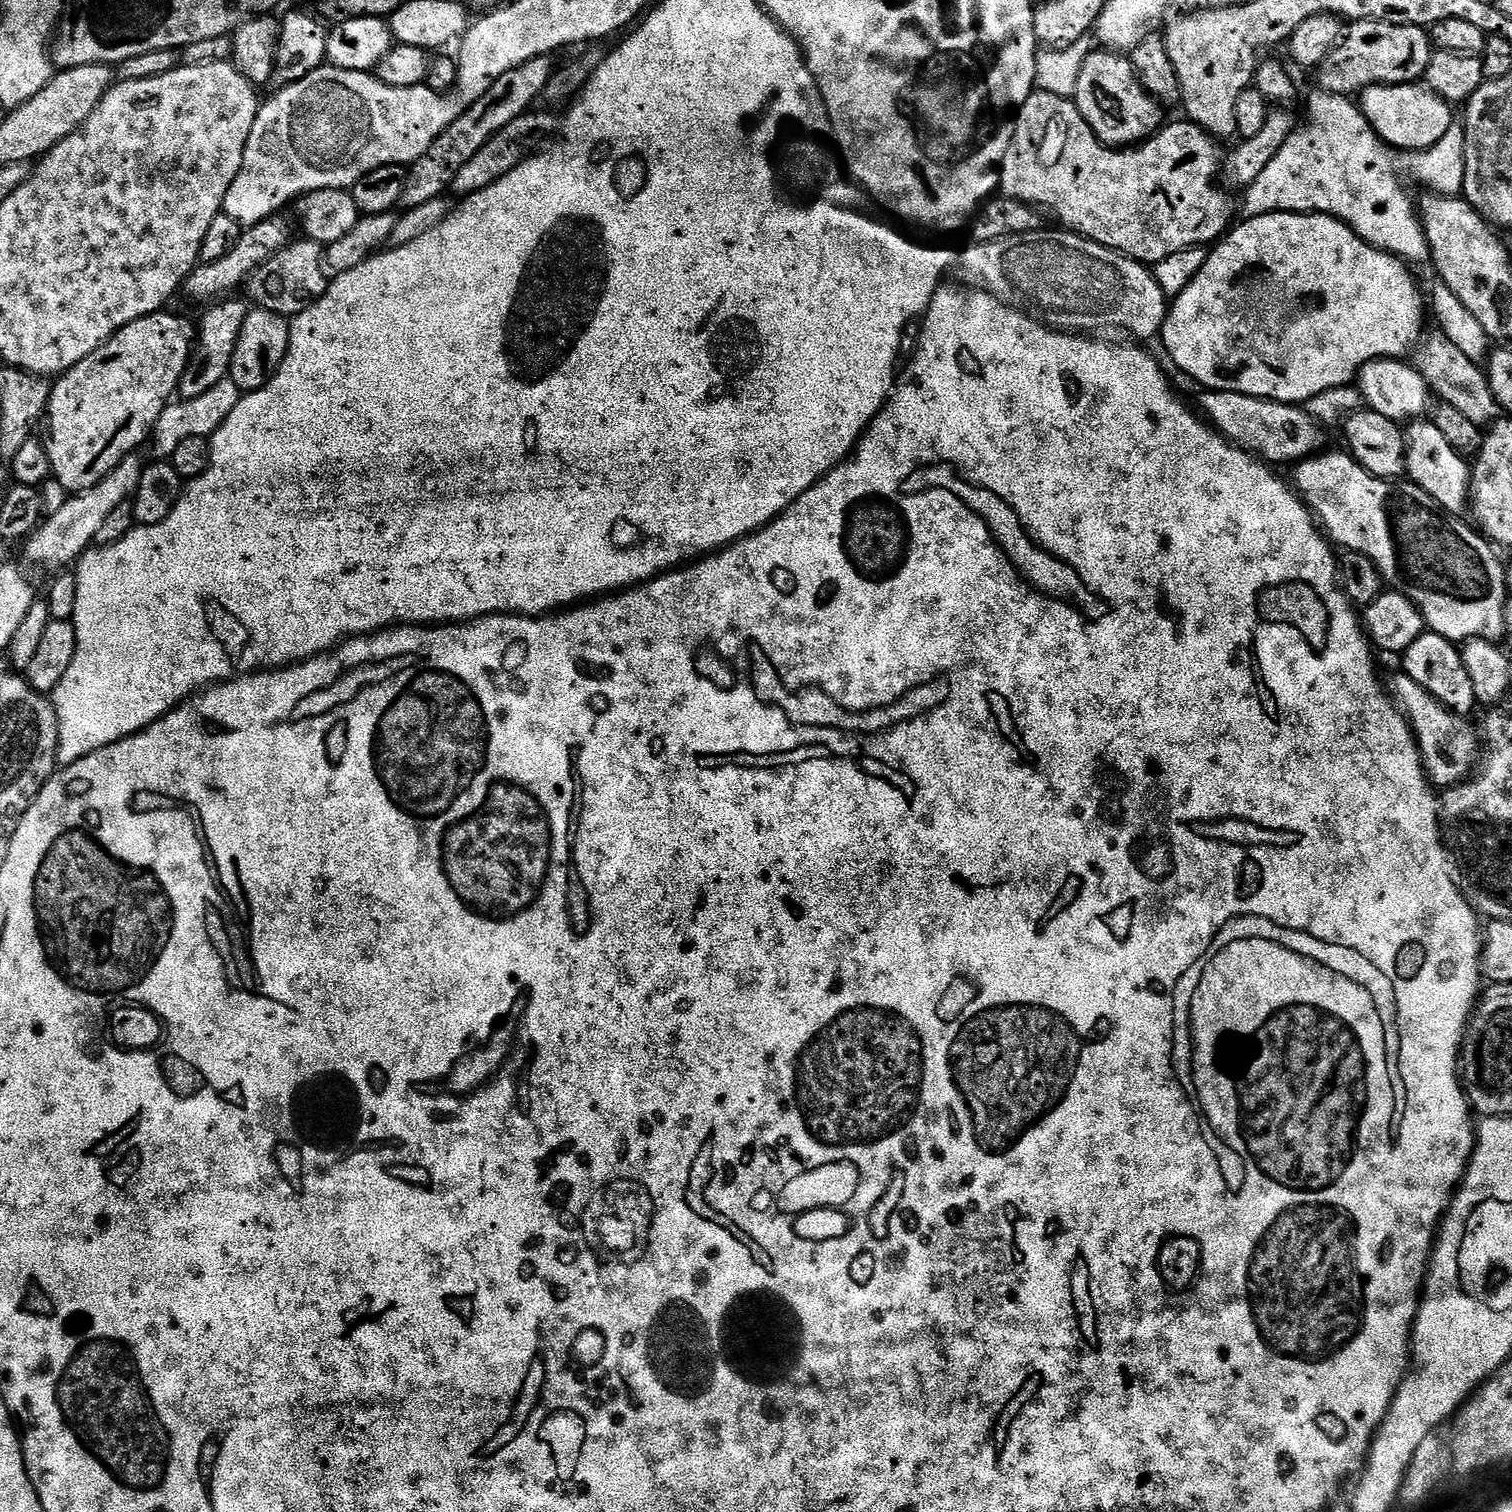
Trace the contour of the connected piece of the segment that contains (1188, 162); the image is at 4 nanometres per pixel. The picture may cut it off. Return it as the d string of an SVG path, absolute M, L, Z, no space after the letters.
M1033 91L1032 96L1018 110L1016 136L1012 140L1012 149L1009 150L1008 156L1004 159L1004 163L1000 168L999 191L1003 195L1015 200L1021 200L1041 210L1049 208L1064 223L1061 225L1065 229L1075 230L1081 236L1086 236L1088 239L1107 248L1112 248L1116 252L1123 252L1126 256L1133 256L1135 260L1149 266L1155 266L1160 260L1166 259L1172 254L1177 254L1178 251L1211 245L1213 242L1219 241L1229 231L1230 225L1233 223L1232 204L1228 201L1227 194L1216 185L1216 179L1222 176L1222 156L1220 160L1220 148L1216 145L1218 143L1216 136L1200 125L1193 124L1187 118L1181 120L1181 124L1165 123L1159 131L1135 146L1113 146L1105 144L1096 135L1096 131L1088 125L1088 119L1080 112L1075 99L1059 96L1053 92Z

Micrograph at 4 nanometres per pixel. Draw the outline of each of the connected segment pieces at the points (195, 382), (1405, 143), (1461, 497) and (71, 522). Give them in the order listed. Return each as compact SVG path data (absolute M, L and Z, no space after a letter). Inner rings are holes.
M224 298L213 303L205 311L209 312L198 320L198 343L195 345L191 360L188 361L188 369L184 372L178 389L183 399L198 398L199 395L206 394L208 390L218 386L218 382L230 376L235 347L238 346L238 336L242 334L243 323L246 322L250 311L247 299L236 299Z
M1420 82L1372 84L1359 93L1358 104L1385 143L1398 150L1423 150L1434 146L1454 121L1453 105Z
M1416 418L1407 425L1406 446L1406 472L1412 483L1425 488L1447 512L1459 513L1460 507L1469 503L1470 485L1474 480L1474 472L1469 461L1468 464L1464 461L1465 453L1452 444L1449 433L1444 428L1442 430L1438 425L1431 424L1428 418Z
M136 454L127 456L102 482L68 498L72 500L66 501L53 516L51 513L27 541L29 558L36 564L49 564L52 568L58 568L56 570L75 565L93 547L98 530L102 530L106 518L110 518L110 514L114 514L114 510L118 510L118 506L125 504L129 498L135 497L140 489L146 464L138 457Z

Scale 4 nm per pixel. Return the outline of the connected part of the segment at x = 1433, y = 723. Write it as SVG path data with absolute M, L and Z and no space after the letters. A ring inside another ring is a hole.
M1397 672L1396 681L1390 686L1416 734L1416 744L1420 747L1420 757L1429 781L1437 789L1447 790L1461 780L1467 780L1482 756L1482 740L1477 729L1475 732L1468 718L1452 711L1439 697L1418 686L1418 682L1414 682L1407 672Z

